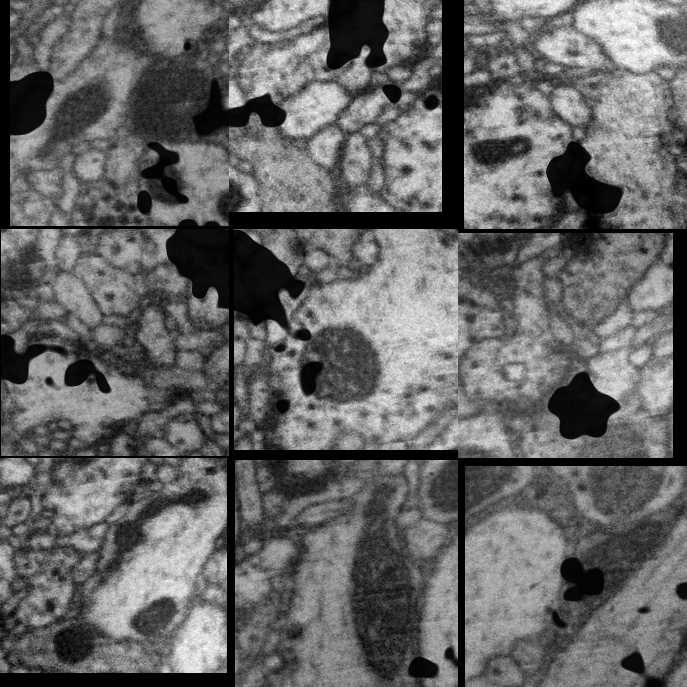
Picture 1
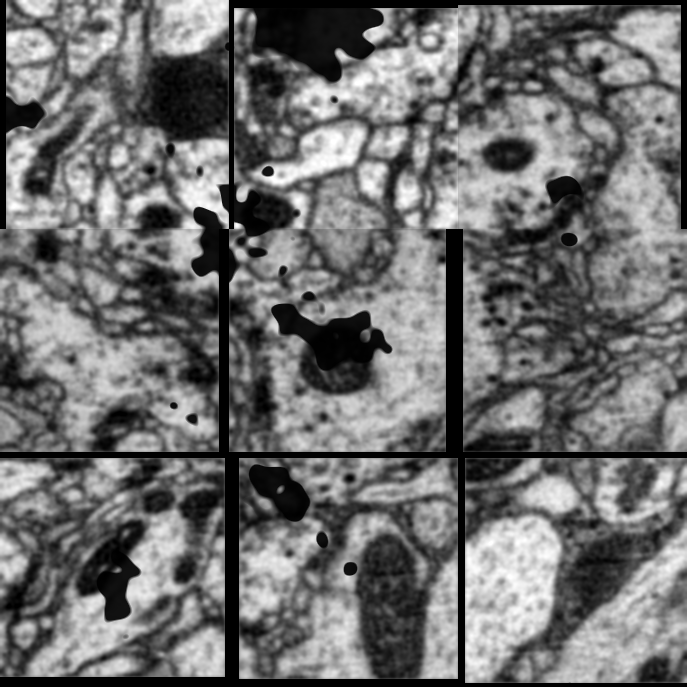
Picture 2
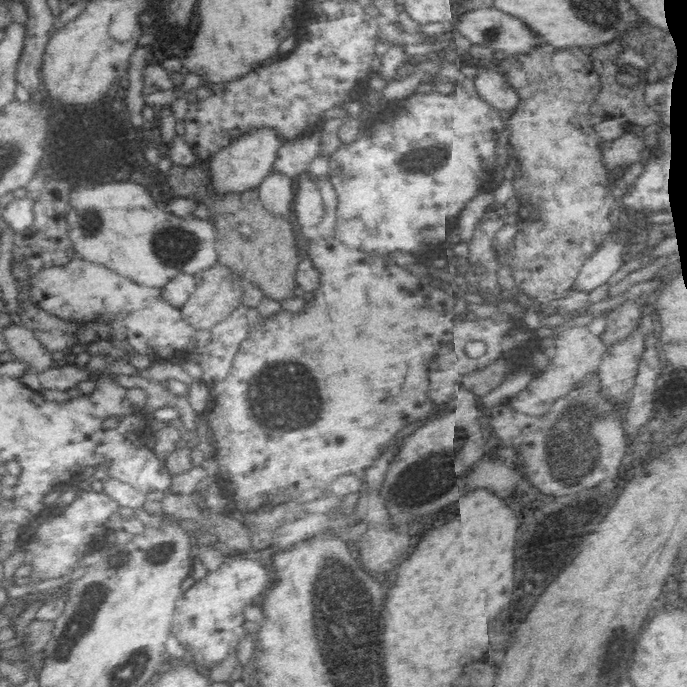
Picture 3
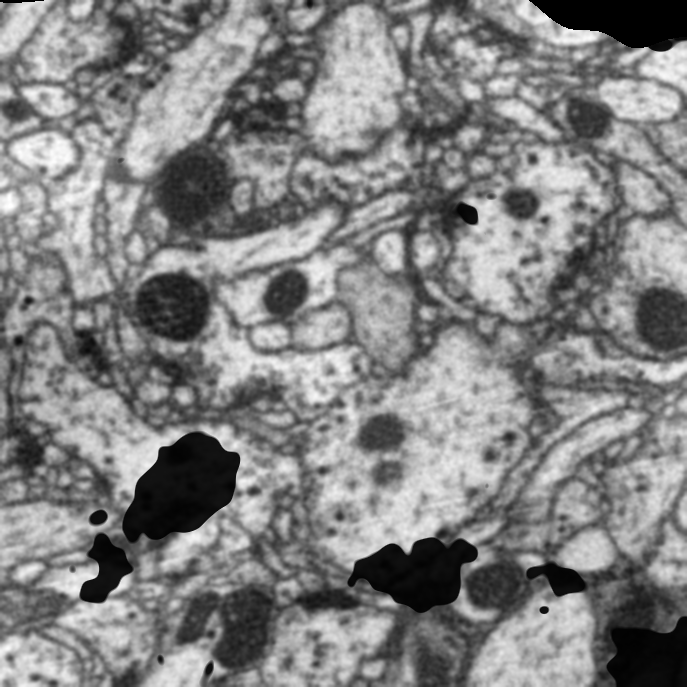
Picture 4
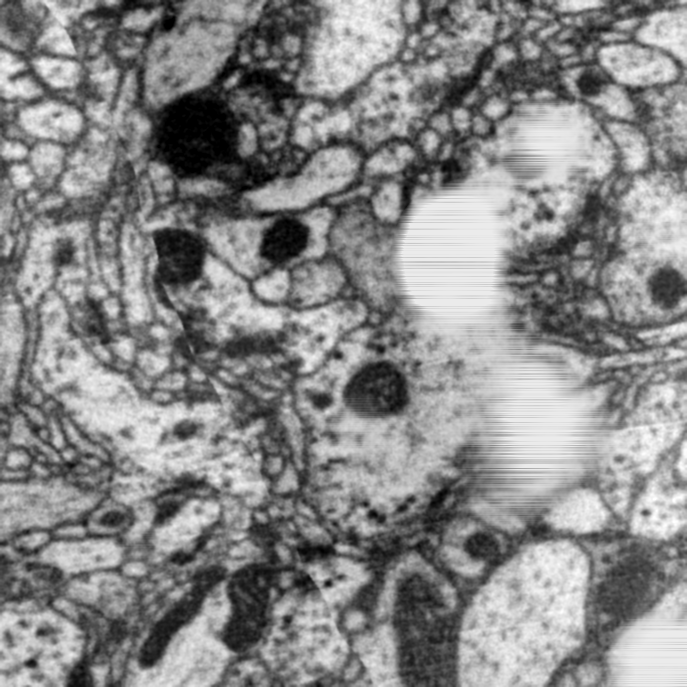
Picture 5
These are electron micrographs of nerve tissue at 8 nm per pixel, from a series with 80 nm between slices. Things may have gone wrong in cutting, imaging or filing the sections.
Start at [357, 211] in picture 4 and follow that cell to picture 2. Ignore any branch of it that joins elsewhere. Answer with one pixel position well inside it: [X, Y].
[387, 143]

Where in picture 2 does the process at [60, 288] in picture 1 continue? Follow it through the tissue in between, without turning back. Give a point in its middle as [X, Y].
[99, 288]

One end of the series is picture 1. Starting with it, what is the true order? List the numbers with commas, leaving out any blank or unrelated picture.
1, 3, 2, 5, 4

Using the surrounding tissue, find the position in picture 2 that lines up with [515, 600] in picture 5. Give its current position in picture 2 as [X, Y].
[481, 583]

